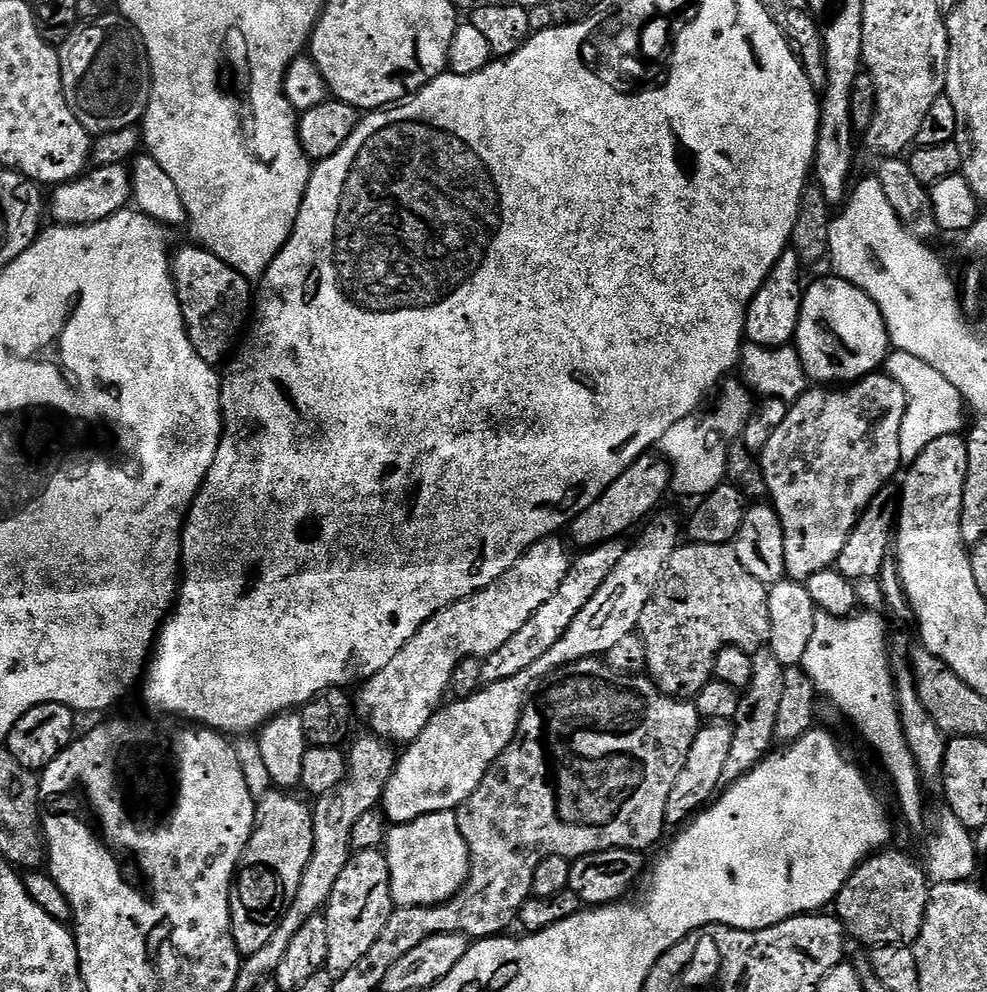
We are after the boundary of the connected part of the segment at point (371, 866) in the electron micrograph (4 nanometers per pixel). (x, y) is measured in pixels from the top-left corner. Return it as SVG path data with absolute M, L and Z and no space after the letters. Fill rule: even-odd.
M374 848L357 851L348 860L346 870L338 874L334 894L330 894L326 915L328 918L327 971L333 974L349 972L362 958L366 950L378 942L386 922L392 916L394 905L390 890L390 866L387 855Z

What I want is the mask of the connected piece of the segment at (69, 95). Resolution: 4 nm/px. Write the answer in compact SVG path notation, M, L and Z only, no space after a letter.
M105 14L96 20L81 23L59 45L60 73L64 97L78 122L93 137L104 136L107 132L122 130L139 125L148 108L148 92L152 89L152 78L148 71L148 54L136 31L123 16Z

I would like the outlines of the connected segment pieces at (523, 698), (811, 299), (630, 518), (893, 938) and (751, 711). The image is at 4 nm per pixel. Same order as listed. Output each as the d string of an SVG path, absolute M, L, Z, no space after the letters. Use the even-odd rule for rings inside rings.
M666 517L664 524L650 525L644 537L625 551L614 574L602 582L602 590L598 590L598 594L586 602L582 614L570 622L570 630L566 630L566 634L558 638L557 644L546 650L534 666L522 670L522 674L514 674L514 678L481 687L472 697L453 699L437 710L426 730L422 730L422 734L403 749L386 786L382 811L389 825L414 822L426 814L455 812L465 804L470 794L478 790L482 778L486 778L490 766L516 737L524 705L533 691L532 683L535 680L547 681L547 676L555 668L556 671L563 670L579 660L603 657L614 650L614 645L622 642L622 638L633 635L640 623L642 610L656 593L668 567L668 559L677 547L674 517Z
M828 274L825 280L807 285L794 341L809 381L820 386L844 386L871 376L887 361L888 328L875 302L858 286Z
M645 454L639 456L628 469L621 474L621 476L603 492L601 496L595 500L590 507L588 507L583 514L577 516L570 525L572 531L573 545L581 544L581 549L587 550L595 548L604 540L614 540L623 537L623 532L628 532L636 523L639 522L643 516L648 516L660 504L660 499L663 498L667 492L670 492L670 485L673 483L674 473L667 460L659 454Z
M881 850L863 860L834 901L835 915L844 924L845 933L860 944L868 944L869 949L915 945L928 905L930 881L923 867L904 852L888 851Z
M770 650L751 653L752 678L748 687L743 689L738 706L738 714L731 725L732 742L726 766L722 769L721 785L736 784L743 776L750 774L773 751L776 735L774 722L778 722L778 706L782 702L785 666L774 658Z

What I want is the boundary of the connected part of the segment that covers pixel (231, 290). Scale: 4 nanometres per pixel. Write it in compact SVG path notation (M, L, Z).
M199 246L191 247L180 248L177 252L175 249L171 253L172 284L176 287L178 306L182 310L190 346L194 346L196 354L206 363L216 366L220 359L223 361L233 351L249 323L250 309L254 304L254 288L245 276L226 266L226 262L222 262L222 258L213 252L207 252Z

